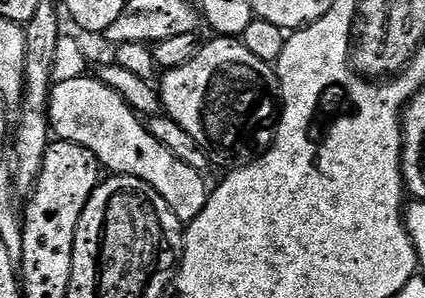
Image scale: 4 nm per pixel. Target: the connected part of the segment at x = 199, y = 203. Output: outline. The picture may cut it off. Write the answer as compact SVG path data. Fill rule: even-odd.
M82 75L79 78L69 79L67 82L54 84L49 99L49 122L52 125L52 132L58 138L64 141L73 140L87 147L87 151L94 153L104 168L105 165L109 168L110 174L134 177L147 183L155 191L159 191L159 195L167 199L171 211L175 211L175 215L183 223L193 221L195 215L203 211L211 192L210 186L208 184L205 186L206 178L191 167L187 167L187 163L175 159L175 155L171 155L171 151L167 151L167 147L163 147L163 143L159 143L159 139L155 139L155 135L149 133L146 122L135 112L133 106L125 102L123 95L107 87L96 76ZM67 101L73 101L73 113L67 109Z

